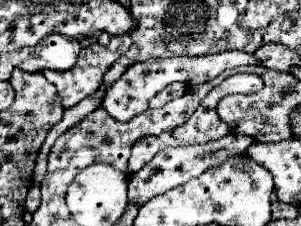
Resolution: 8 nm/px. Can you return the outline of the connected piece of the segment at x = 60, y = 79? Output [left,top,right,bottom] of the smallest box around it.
[42,34,132,108]

